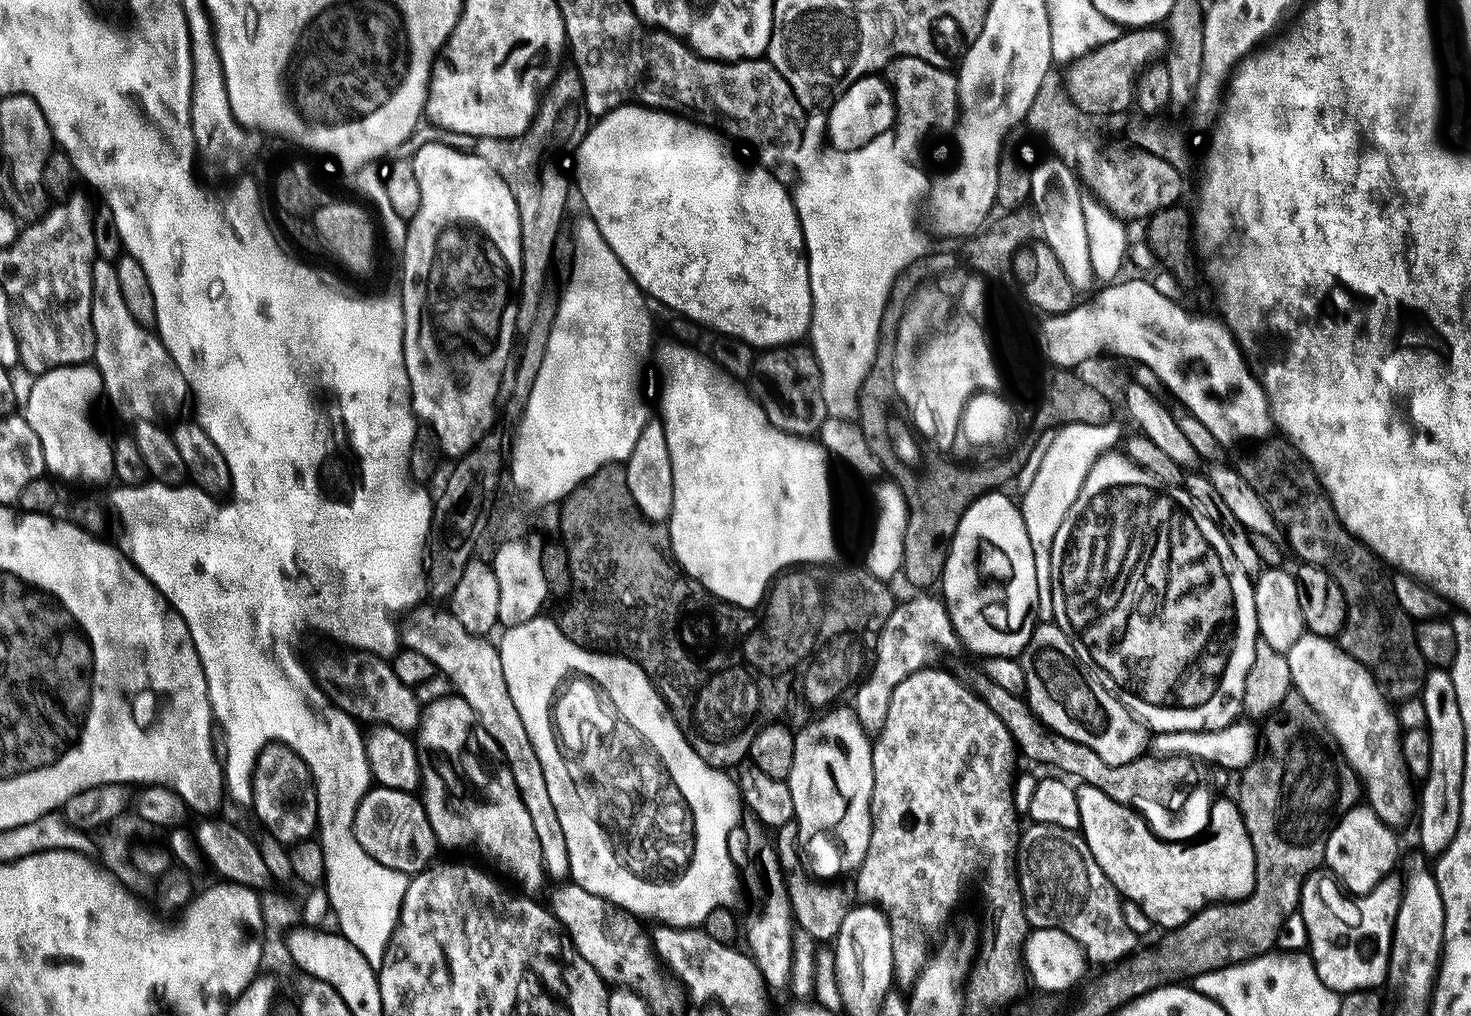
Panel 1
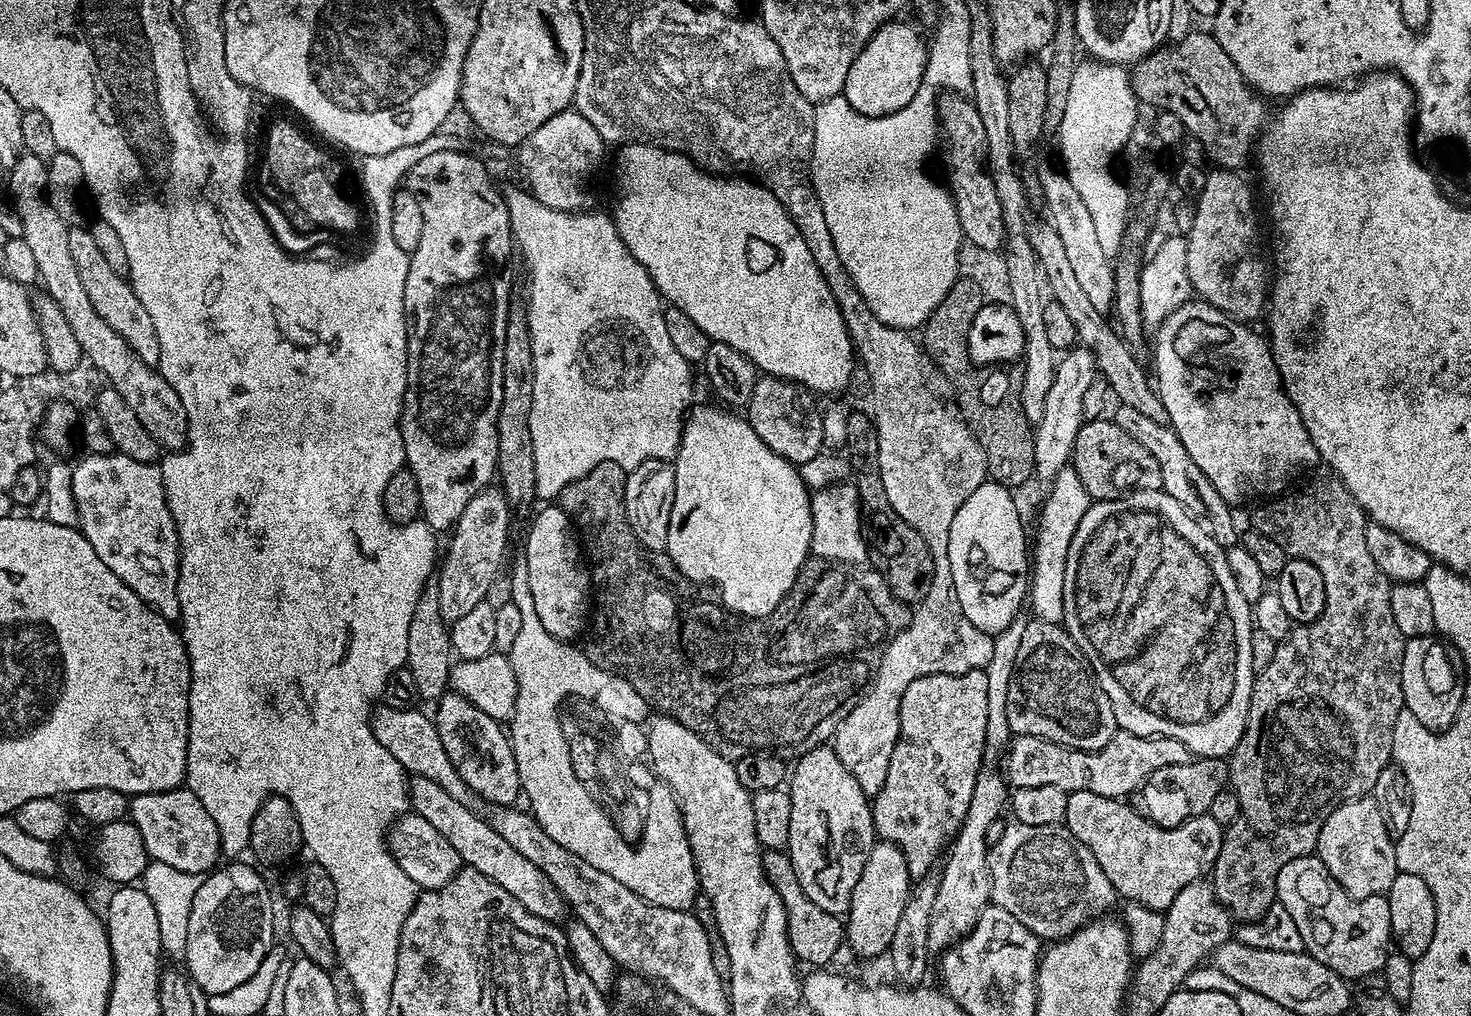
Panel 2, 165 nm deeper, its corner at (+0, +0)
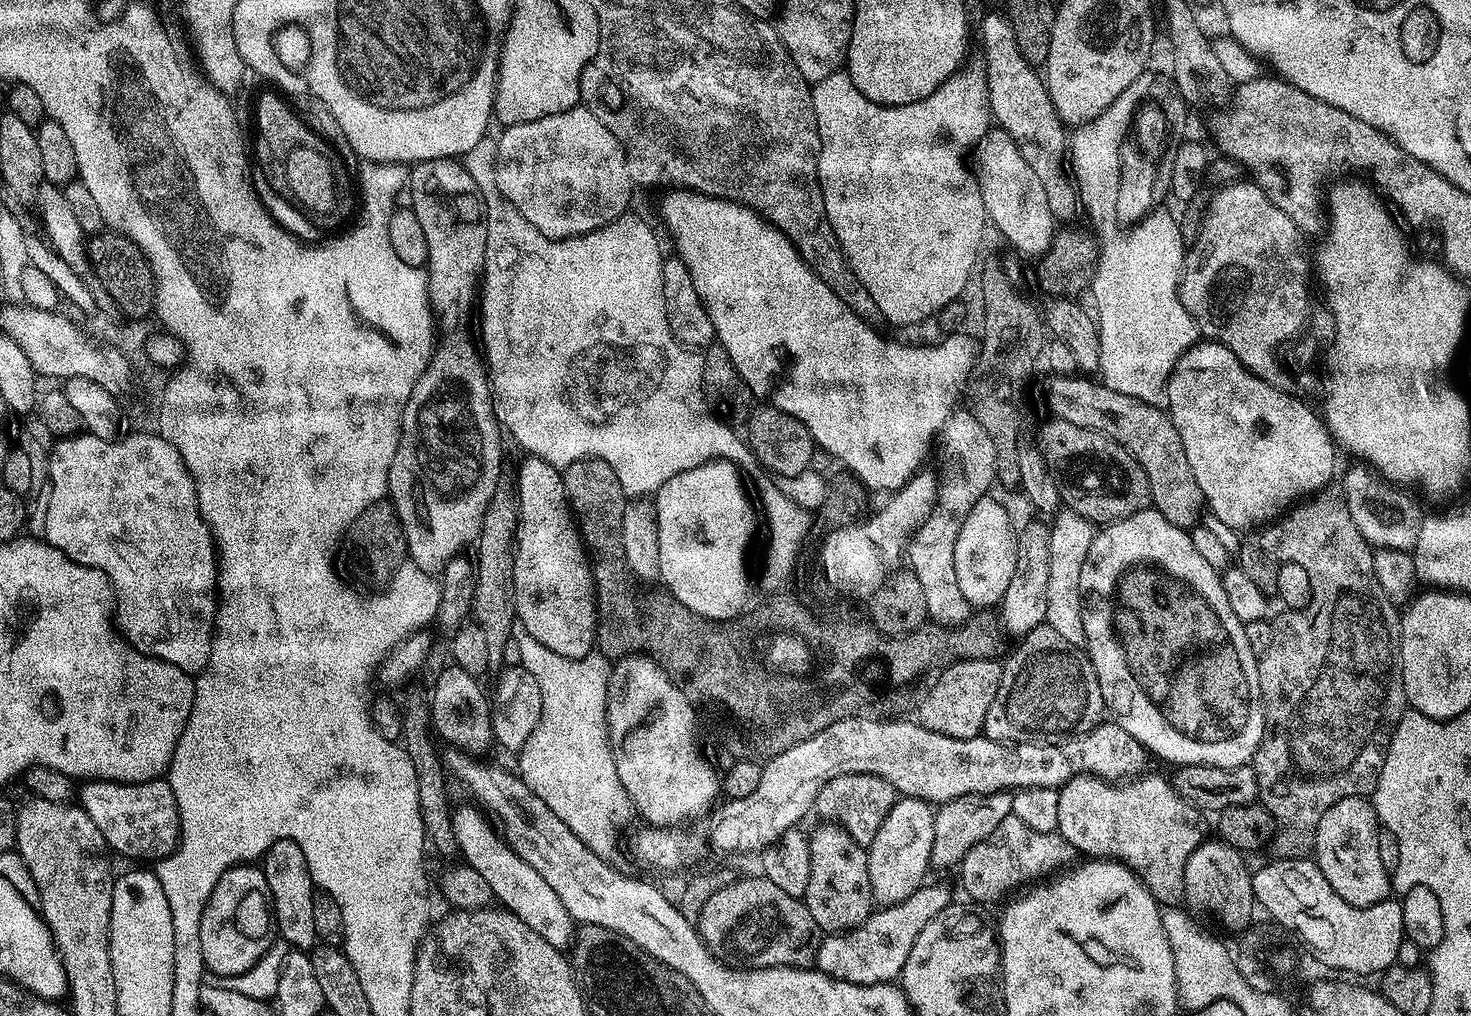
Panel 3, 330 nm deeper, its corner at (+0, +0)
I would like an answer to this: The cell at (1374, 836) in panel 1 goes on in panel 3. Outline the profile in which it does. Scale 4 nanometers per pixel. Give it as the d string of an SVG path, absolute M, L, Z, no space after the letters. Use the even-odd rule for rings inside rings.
M1364 796L1342 798L1322 814L1316 831L1314 859L1326 882L1334 886L1334 894L1350 906L1365 908L1389 899L1390 873L1382 866L1378 854L1378 821L1371 799Z

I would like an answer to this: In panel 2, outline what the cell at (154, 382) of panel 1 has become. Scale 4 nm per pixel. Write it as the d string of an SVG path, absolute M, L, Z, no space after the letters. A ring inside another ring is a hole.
M87 227L69 228L70 254L78 266L78 274L82 278L82 287L94 305L94 310L102 318L106 318L106 326L114 326L124 341L136 351L145 363L155 365L160 359L160 343L158 334L154 334L154 321L146 314L146 306L138 302L138 294L134 294L131 283L125 277L118 275L102 254L102 249L94 242L94 234Z

